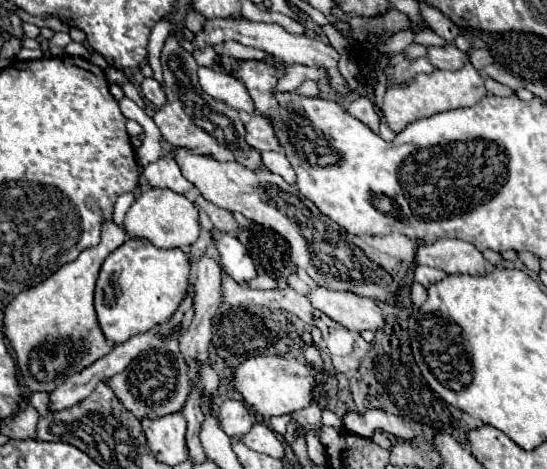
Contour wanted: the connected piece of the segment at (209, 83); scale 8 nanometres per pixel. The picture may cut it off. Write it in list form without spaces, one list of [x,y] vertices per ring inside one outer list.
[[[199,67],[199,85],[207,95],[227,103],[235,111],[247,111],[247,113],[255,111],[253,99],[247,93],[243,81],[239,81],[233,75],[217,73],[209,67]]]

